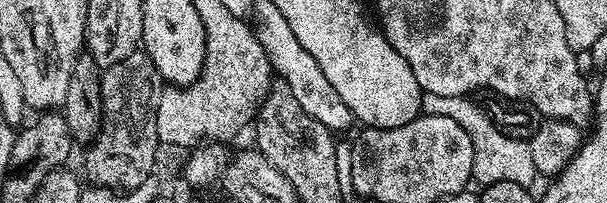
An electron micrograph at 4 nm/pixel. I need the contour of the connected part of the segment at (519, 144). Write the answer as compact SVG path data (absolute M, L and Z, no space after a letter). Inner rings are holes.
M426 94L423 97L424 116L444 116L453 118L465 134L469 134L469 142L473 142L473 170L474 183L486 186L493 182L517 182L530 185L531 179L536 179L537 173L531 166L531 146L526 140L509 138L483 111L478 103L471 101L470 95L446 96L445 94Z

